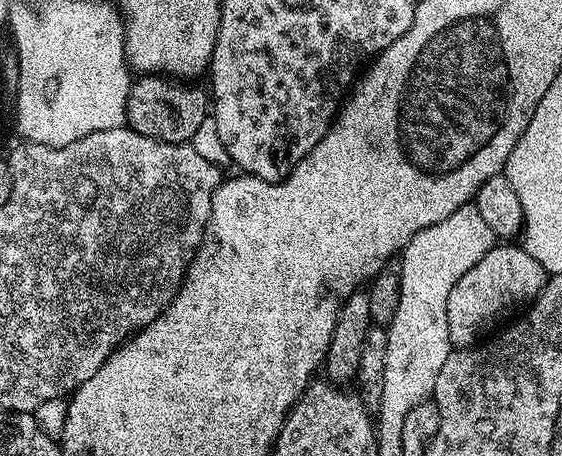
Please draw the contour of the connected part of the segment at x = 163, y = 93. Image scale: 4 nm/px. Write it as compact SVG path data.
M141 74L130 83L127 96L125 123L133 131L147 138L155 138L168 144L188 144L195 132L211 112L211 96L208 91L196 88L196 83L182 82L160 74Z

